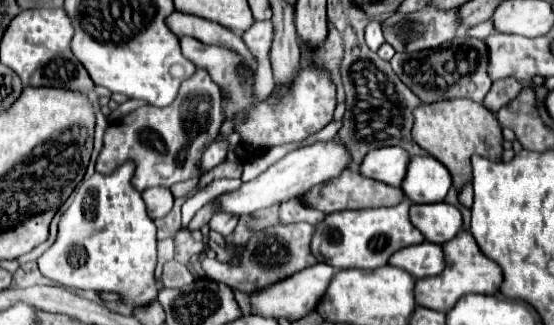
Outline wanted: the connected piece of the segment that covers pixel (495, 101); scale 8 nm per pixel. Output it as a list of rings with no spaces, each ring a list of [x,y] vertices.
[[[515,78],[497,80],[497,82],[493,82],[489,94],[485,96],[483,106],[487,106],[487,110],[497,114],[503,106],[507,106],[507,102],[513,102],[513,98],[515,98],[515,94],[519,94],[519,90],[523,90],[523,84],[517,82]]]

